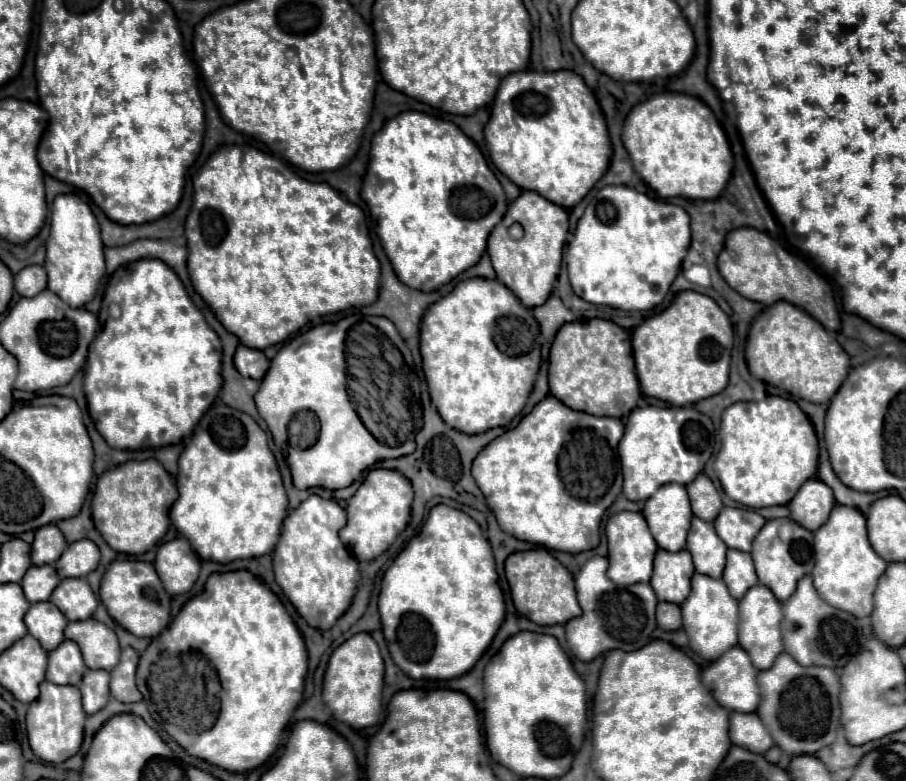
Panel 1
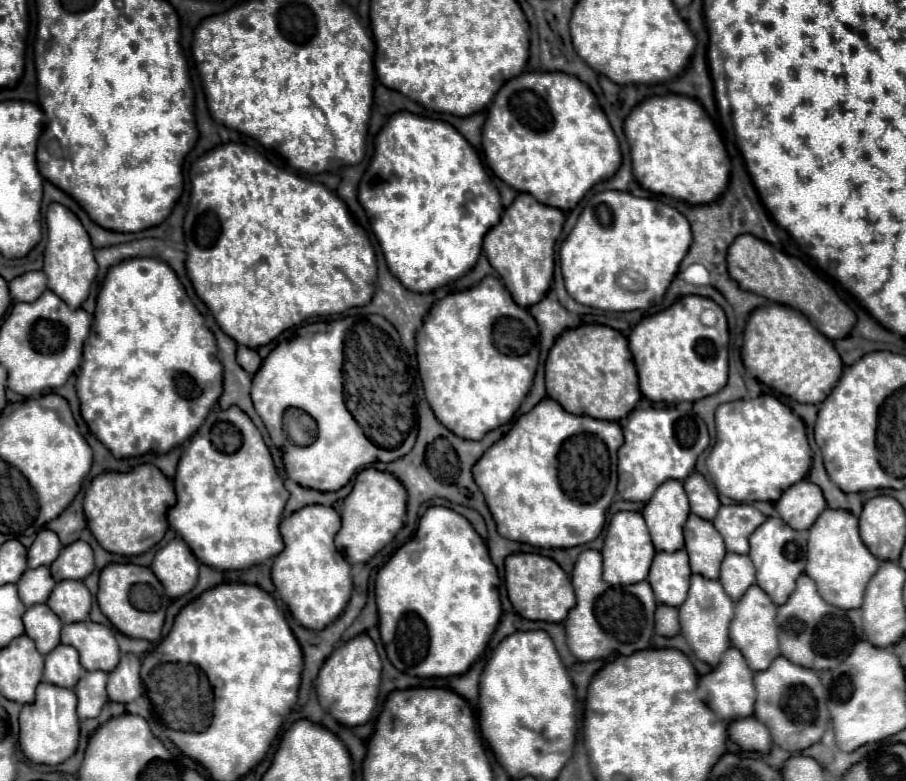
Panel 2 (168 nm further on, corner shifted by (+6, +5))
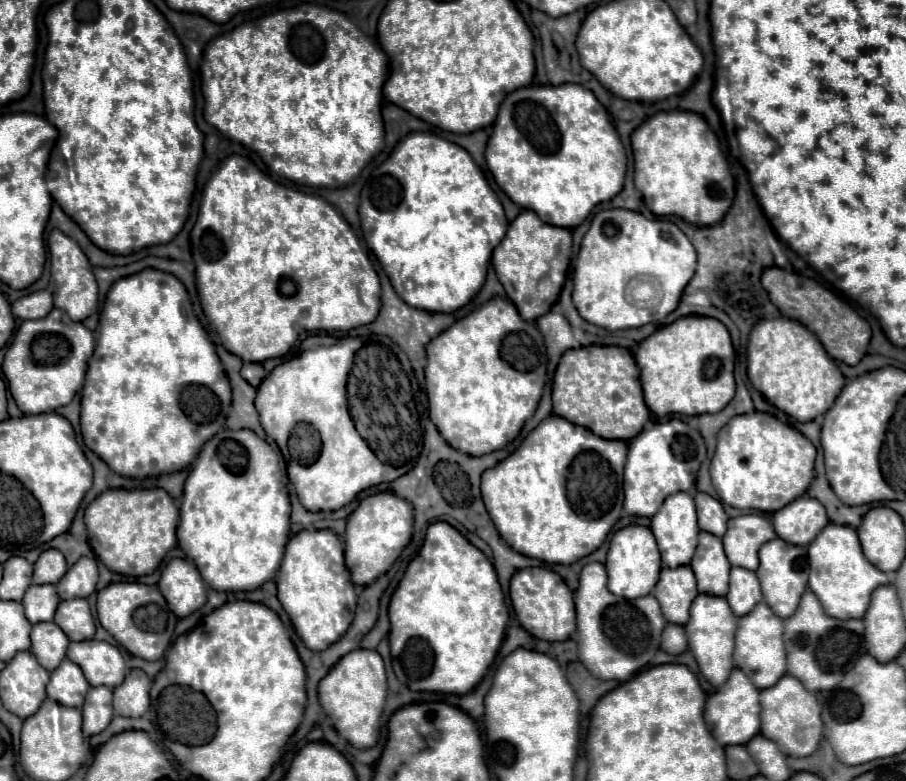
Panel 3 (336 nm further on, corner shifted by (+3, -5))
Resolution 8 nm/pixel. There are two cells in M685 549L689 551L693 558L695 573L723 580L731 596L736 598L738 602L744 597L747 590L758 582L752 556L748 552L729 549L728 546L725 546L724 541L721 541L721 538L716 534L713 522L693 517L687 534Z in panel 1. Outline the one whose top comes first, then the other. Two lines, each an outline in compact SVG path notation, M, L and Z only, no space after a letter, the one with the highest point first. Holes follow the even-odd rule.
M693 517L685 549L693 558L695 573L722 579L729 548L716 534L713 522Z
M728 549L722 579L728 587L728 591L740 601L748 589L758 582L752 556L742 550Z

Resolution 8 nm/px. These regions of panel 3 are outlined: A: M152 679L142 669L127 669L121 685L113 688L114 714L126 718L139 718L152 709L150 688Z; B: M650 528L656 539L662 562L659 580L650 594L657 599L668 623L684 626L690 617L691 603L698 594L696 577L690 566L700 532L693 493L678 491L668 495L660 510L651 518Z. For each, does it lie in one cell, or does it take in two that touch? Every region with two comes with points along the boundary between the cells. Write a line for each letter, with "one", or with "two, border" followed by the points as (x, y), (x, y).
A: one
B: two, border (689, 565), (675, 566), (662, 566)

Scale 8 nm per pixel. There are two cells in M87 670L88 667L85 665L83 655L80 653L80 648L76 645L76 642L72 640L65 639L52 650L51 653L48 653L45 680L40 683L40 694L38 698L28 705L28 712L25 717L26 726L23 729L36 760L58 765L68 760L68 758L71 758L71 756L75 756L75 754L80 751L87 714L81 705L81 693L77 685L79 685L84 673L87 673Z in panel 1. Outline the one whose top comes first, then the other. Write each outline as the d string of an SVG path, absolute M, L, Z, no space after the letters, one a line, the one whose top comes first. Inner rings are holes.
M65 639L48 653L45 679L56 685L77 686L87 670L79 646Z
M45 679L40 683L39 692L38 698L28 705L23 732L36 760L58 765L80 751L87 714L81 705L77 686L56 685Z

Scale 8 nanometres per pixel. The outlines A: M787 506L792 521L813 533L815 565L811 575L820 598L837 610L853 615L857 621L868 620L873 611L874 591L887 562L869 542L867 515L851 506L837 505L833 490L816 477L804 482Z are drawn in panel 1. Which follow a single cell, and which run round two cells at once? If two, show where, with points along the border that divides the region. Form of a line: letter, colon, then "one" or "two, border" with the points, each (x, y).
A: two, border (836, 505), (830, 510), (827, 519), (813, 533)

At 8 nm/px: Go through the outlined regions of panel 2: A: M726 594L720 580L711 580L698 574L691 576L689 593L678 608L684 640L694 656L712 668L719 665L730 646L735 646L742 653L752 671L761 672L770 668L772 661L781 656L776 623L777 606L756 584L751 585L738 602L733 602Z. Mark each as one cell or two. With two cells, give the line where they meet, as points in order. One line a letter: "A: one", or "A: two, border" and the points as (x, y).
A: two, border (735, 602), (732, 619), (728, 625), (728, 638), (731, 645)

